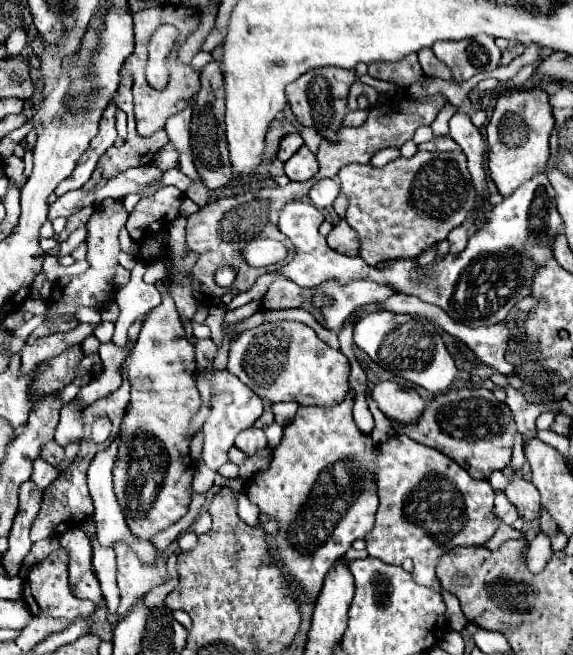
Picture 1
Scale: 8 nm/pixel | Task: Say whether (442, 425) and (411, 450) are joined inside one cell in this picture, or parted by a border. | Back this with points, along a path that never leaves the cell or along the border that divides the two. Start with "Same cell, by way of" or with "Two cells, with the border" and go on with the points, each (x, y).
Two cells, with the border (397, 434), (406, 435), (413, 439), (413, 441), (426, 445), (429, 449), (441, 451), (441, 453), (456, 461), (463, 469), (466, 469), (469, 474)

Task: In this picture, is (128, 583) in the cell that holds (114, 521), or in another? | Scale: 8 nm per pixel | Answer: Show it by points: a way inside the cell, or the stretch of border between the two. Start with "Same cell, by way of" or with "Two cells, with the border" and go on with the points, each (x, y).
Two cells, with the border (114, 548), (116, 544), (126, 544), (128, 548), (131, 548), (138, 555), (138, 558), (143, 563), (153, 565)

